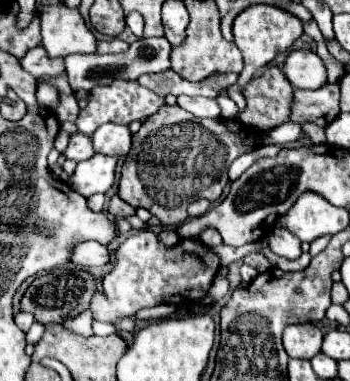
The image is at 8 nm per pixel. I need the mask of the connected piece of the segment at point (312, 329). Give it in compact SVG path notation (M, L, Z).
M313 323L291 325L283 331L283 345L289 357L313 359L321 351L321 331Z

